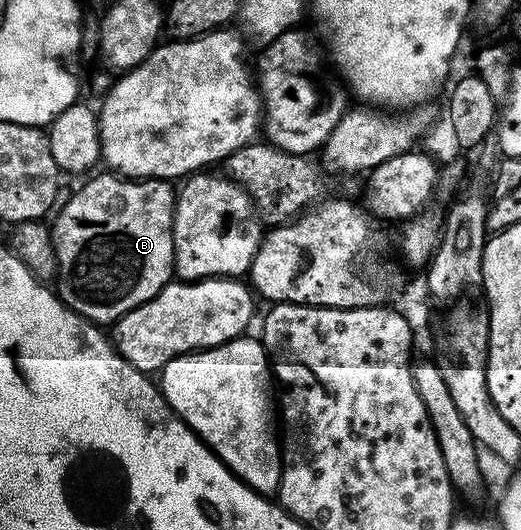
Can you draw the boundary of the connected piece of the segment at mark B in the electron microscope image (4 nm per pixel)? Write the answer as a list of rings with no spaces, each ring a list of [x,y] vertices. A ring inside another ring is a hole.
[[[116,173],[108,175],[93,174],[85,187],[80,187],[64,203],[64,208],[60,212],[57,210],[56,224],[51,224],[52,245],[56,250],[56,277],[54,280],[54,291],[60,302],[66,304],[76,315],[81,315],[83,319],[97,325],[115,324],[127,311],[133,311],[138,305],[150,301],[160,292],[163,287],[168,286],[174,275],[172,265],[172,208],[174,206],[174,191],[165,180],[162,179],[133,179],[131,177],[121,177]]]

